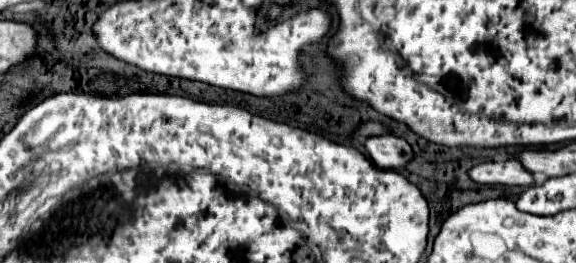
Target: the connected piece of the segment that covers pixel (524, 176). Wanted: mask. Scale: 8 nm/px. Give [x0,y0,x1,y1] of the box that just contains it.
[469,159,535,185]

